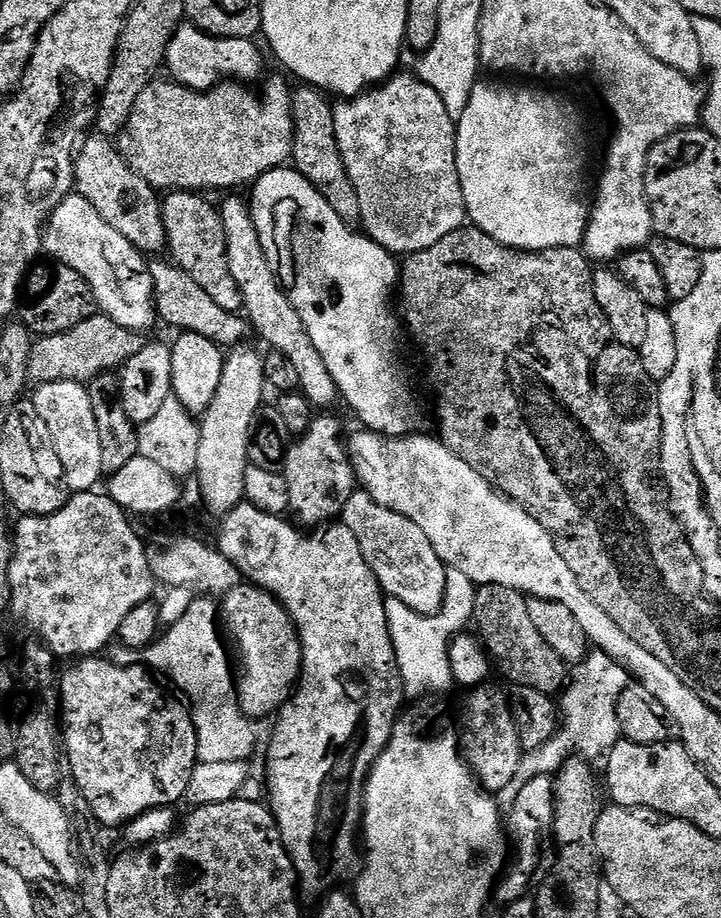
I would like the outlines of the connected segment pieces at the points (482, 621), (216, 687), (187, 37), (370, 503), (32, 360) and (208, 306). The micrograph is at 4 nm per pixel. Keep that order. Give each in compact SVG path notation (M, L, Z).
M481 584L476 589L473 614L474 628L477 628L475 631L483 647L494 661L495 667L500 667L501 674L508 682L530 686L534 690L549 694L559 693L565 687L564 660L558 654L554 654L554 650L550 650L546 638L542 638L534 622L530 622L525 593L516 588Z
M197 598L178 622L167 625L163 635L148 645L143 656L143 663L149 669L165 672L172 679L173 686L181 692L179 695L190 705L198 738L196 758L199 763L251 761L256 748L256 728L252 725L255 723L240 708L234 664L222 635L215 599Z
M182 23L168 43L164 59L167 75L183 88L192 88L195 92L208 92L225 82L259 81L265 75L264 56L256 43L255 39L212 36L196 24Z
M358 490L350 502L346 502L342 522L354 530L354 538L358 538L358 546L362 546L370 570L389 597L404 602L420 615L439 613L446 594L449 569L438 558L434 546L430 546L430 538L426 538L410 518L374 502L369 492Z
M97 314L86 318L74 330L66 334L41 336L33 343L29 356L28 379L33 385L50 382L74 382L87 385L88 381L98 378L103 372L116 372L123 368L138 350L142 350L146 340L141 333L126 326L118 326L110 317Z
M175 263L151 265L152 291L156 302L156 314L161 321L165 320L170 327L180 332L202 334L202 338L210 338L210 342L219 344L221 349L231 350L237 345L243 345L244 335L250 332L250 324L243 315L222 310L190 274L186 274Z

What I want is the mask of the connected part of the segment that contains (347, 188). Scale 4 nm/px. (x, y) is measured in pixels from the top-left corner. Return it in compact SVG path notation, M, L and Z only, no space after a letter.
M300 86L292 97L292 116L296 119L296 142L292 147L291 163L305 176L311 187L318 189L330 202L330 206L352 226L360 219L358 190L350 182L350 174L338 146L338 134L334 134L334 107L328 104L329 97L315 86Z

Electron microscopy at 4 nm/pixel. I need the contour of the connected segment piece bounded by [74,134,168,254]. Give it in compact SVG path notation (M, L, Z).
M92 134L79 145L76 162L75 191L93 204L119 234L129 240L142 254L160 252L168 248L168 234L164 225L164 210L157 189L124 161L119 147L109 137Z

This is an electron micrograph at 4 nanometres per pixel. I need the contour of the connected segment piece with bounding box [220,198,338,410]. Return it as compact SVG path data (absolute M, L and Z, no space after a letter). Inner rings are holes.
M230 198L224 204L221 203L220 213L227 238L228 265L234 280L238 282L242 308L251 327L255 331L257 328L261 338L269 340L275 351L294 362L300 379L299 391L309 403L320 410L331 409L328 407L338 400L336 382L328 373L326 362L322 362L322 354L314 350L314 342L310 342L310 334L306 334L302 318L298 318L294 306L288 301L288 293L282 287L271 259L264 252L249 203L245 199Z

